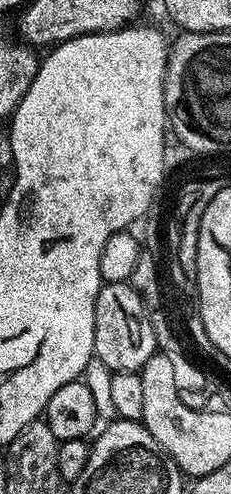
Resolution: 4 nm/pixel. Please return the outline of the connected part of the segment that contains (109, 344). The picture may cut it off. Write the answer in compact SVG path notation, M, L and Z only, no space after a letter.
M108 282L103 284L94 301L94 356L112 371L141 371L142 365L156 352L152 324L146 315L142 297L135 292L130 282Z

